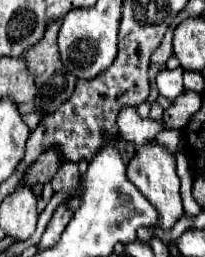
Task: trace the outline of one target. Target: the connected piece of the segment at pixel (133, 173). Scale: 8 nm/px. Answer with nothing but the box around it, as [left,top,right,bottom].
[126,138,182,230]

